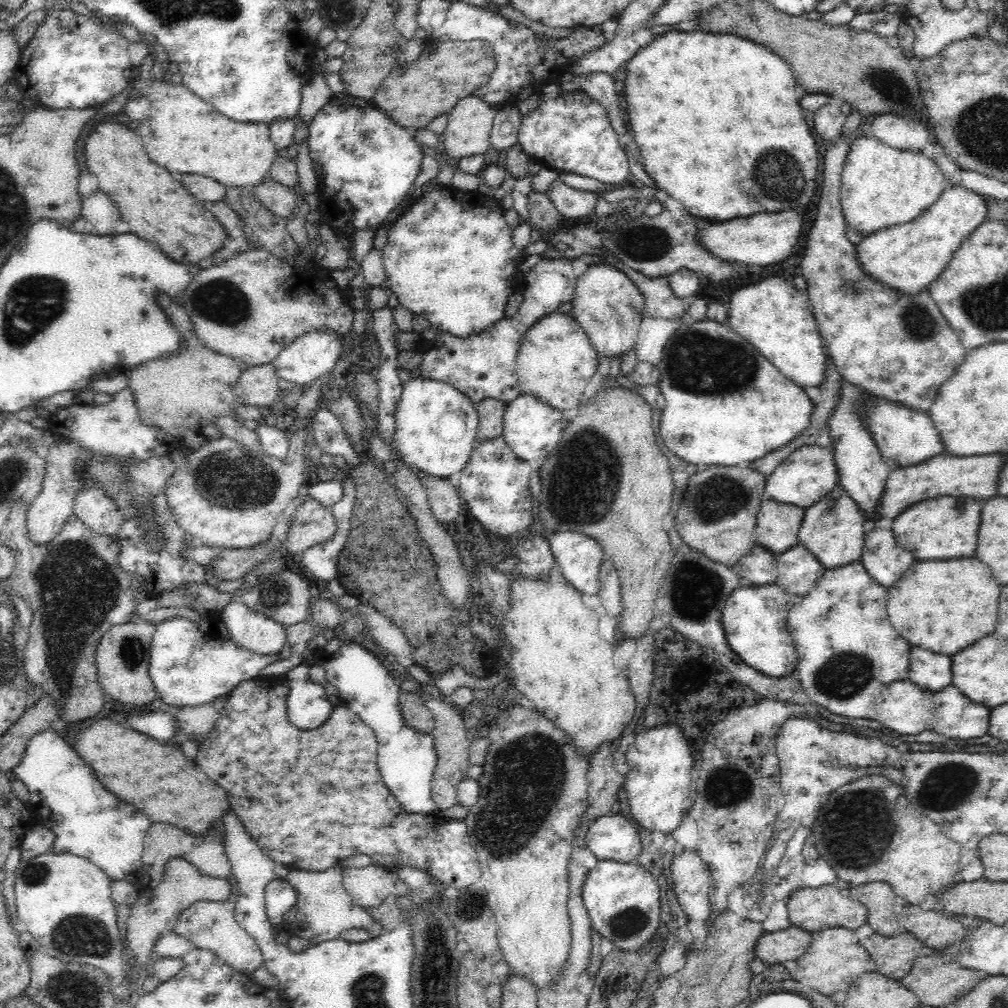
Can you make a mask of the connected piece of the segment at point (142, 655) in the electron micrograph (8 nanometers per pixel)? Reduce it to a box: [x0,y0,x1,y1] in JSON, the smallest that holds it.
[95,620,157,706]

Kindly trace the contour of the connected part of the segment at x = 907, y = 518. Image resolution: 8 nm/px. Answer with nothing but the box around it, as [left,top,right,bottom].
[888,496,982,560]

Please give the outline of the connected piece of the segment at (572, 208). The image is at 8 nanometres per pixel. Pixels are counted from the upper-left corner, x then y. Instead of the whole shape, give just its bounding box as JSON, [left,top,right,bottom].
[547,178,599,218]

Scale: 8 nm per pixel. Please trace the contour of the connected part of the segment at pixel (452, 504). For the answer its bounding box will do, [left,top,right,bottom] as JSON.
[418,472,462,522]

